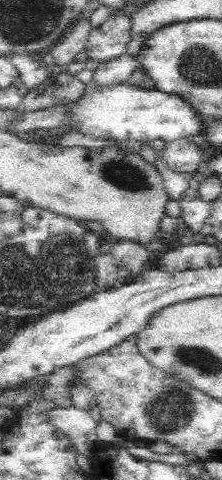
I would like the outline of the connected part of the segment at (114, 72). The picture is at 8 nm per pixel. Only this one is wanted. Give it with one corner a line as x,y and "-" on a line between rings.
124,53
102,62
95,70
92,84
99,86
125,83
135,73
135,70
140,69
141,66
138,56

